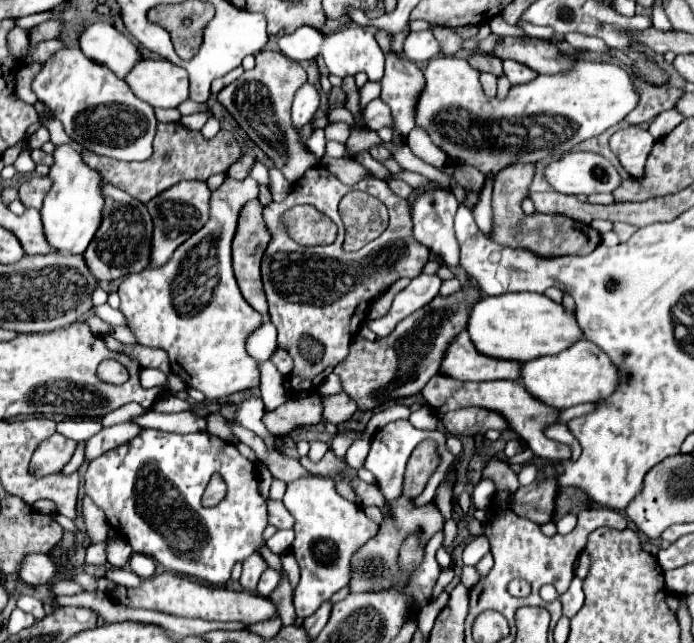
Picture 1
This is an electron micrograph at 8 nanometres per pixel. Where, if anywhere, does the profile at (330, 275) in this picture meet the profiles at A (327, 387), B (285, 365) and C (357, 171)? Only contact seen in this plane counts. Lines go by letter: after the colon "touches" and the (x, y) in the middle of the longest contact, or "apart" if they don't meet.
A: touches (324, 380)
B: touches (289, 356)
C: touches (340, 179)

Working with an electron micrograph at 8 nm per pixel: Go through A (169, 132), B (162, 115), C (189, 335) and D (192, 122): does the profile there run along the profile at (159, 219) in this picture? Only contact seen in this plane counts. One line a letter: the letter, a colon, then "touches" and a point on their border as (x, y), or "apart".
A: touches (169, 187)
B: apart
C: touches (190, 236)
D: apart

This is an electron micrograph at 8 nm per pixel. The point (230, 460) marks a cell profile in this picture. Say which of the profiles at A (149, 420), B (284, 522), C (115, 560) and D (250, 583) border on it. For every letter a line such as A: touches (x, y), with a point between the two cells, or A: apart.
A: touches (174, 433)
B: touches (267, 511)
C: touches (127, 542)
D: touches (248, 556)

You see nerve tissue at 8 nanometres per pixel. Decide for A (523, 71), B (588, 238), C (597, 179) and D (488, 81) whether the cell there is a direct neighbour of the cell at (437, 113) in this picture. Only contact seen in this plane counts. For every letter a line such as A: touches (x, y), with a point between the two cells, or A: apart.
A: touches (527, 81)
B: touches (514, 163)
C: touches (563, 154)
D: touches (482, 88)

